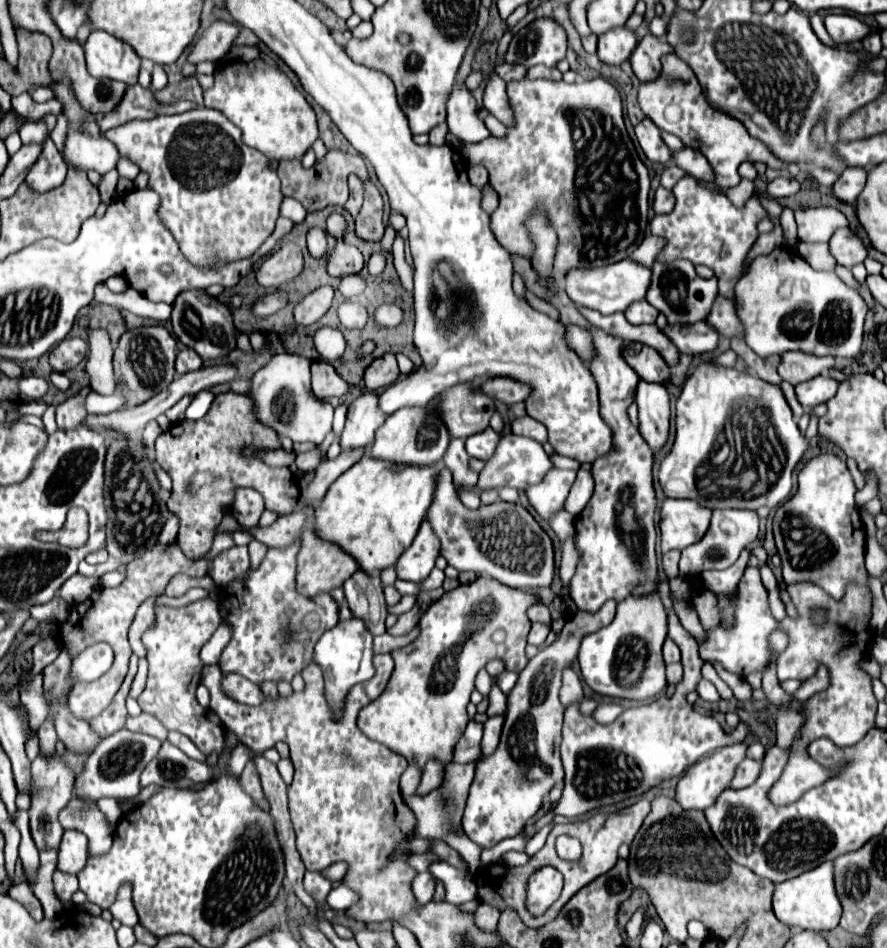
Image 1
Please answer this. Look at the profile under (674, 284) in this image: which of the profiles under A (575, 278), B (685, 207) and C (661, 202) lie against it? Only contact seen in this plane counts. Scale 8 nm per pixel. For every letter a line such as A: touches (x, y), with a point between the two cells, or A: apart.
A: touches (648, 284)
B: touches (676, 259)
C: apart

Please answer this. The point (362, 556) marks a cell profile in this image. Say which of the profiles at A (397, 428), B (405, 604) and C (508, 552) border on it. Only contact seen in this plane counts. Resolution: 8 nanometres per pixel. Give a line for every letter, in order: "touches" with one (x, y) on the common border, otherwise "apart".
A: touches (399, 463)
B: apart
C: touches (433, 493)

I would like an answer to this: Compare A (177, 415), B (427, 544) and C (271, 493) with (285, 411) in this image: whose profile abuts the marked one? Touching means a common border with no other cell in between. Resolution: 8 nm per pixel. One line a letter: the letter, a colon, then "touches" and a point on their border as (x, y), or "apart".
A: apart
B: apart
C: touches (258, 420)

